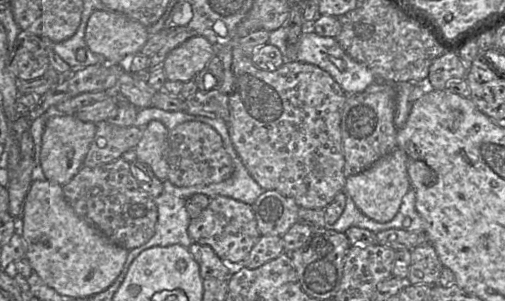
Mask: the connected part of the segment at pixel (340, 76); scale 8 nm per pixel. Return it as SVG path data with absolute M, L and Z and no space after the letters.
M283 25L270 32L268 43L276 46L283 53L285 61L313 64L326 71L348 95L363 93L375 82L374 74L366 66L348 56L336 38L322 37L313 32L303 32L299 42L291 47L287 41L287 26Z

